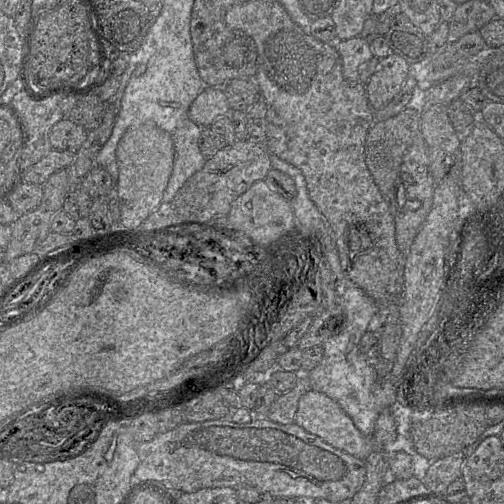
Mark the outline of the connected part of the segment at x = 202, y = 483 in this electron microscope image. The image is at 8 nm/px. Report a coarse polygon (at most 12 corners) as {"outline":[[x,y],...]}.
{"outline":[[185,422],[134,480],[351,500],[366,462],[296,423]]}

